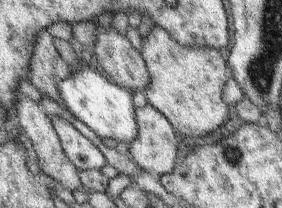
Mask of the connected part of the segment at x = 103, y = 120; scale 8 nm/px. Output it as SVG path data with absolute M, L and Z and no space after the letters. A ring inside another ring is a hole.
M82 70L58 82L58 91L70 114L90 128L99 139L111 138L115 142L131 143L136 139L138 126L133 118L133 102L128 90L121 90L107 82L97 71Z

